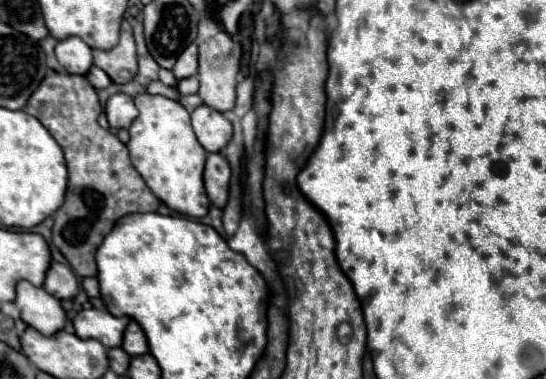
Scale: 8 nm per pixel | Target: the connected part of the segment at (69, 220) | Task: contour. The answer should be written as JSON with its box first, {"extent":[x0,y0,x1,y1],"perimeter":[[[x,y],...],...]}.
{"extent":[23,71,159,277],"perimeter":[[[49,71],[23,111],[37,117],[47,127],[53,139],[61,145],[67,161],[69,185],[63,205],[53,213],[53,245],[69,261],[75,275],[95,277],[95,251],[105,239],[103,235],[107,235],[115,221],[127,213],[157,211],[159,199],[151,193],[131,165],[129,151],[117,139],[117,135],[99,127],[97,117],[101,113],[101,105],[95,87],[91,87],[83,75]]]}

